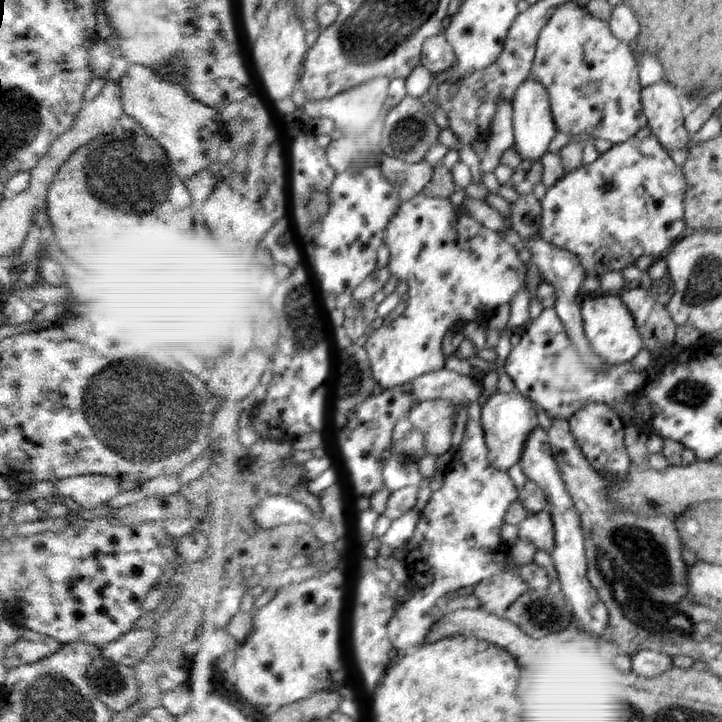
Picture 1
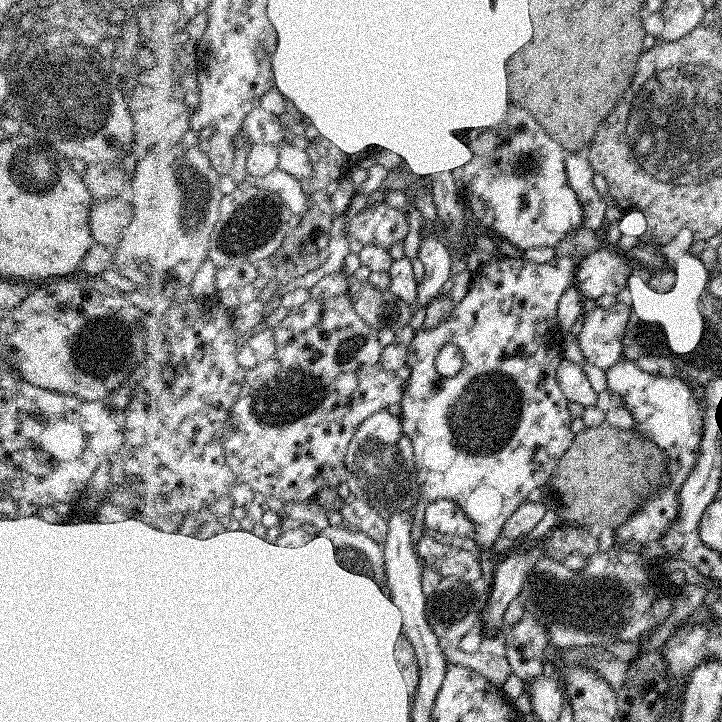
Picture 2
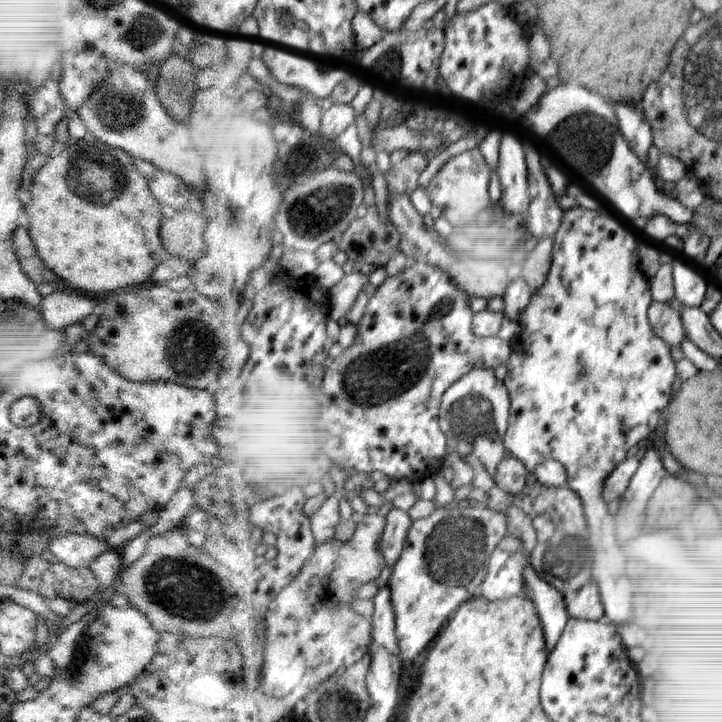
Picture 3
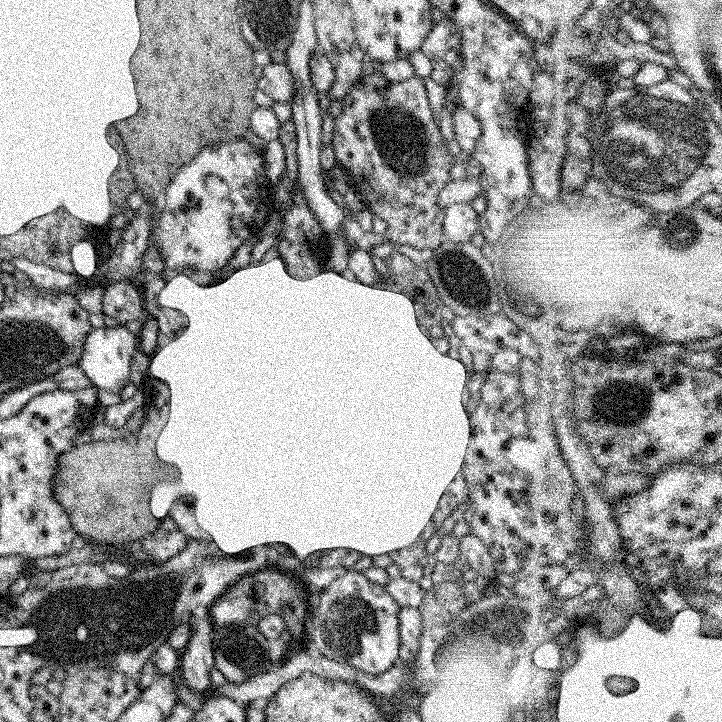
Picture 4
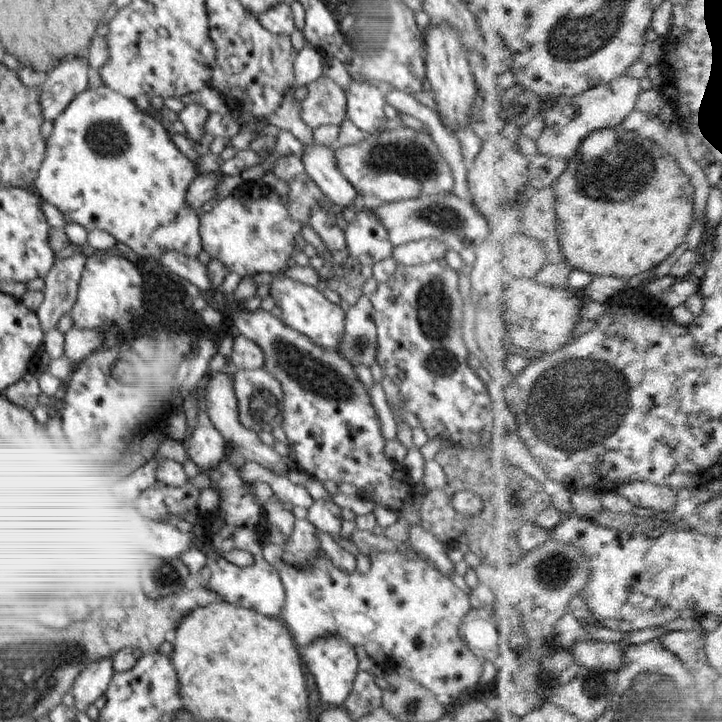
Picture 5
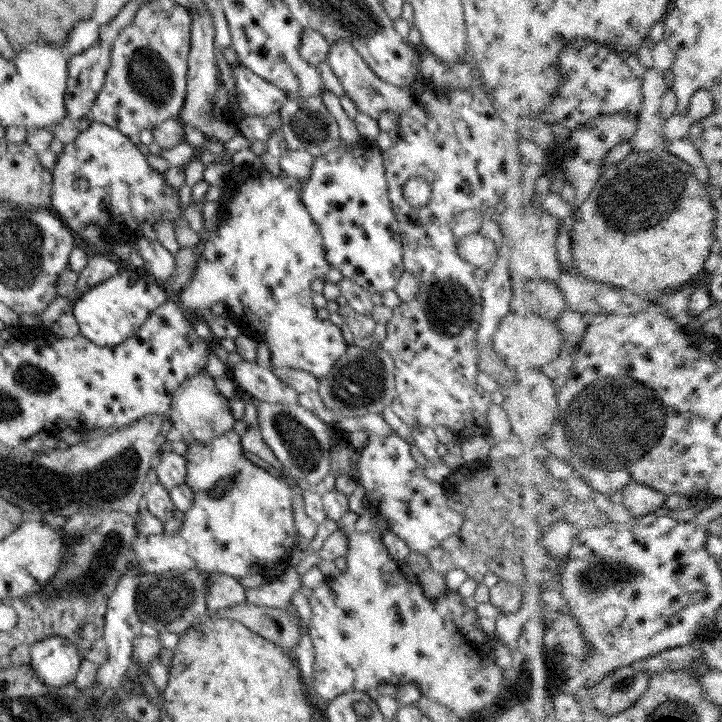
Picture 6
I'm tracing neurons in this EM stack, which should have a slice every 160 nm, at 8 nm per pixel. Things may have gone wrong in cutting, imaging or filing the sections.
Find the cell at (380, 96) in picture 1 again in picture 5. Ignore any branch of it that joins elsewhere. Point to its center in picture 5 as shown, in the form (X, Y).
(365, 104)

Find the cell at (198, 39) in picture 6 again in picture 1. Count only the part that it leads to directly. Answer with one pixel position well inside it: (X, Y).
(532, 127)

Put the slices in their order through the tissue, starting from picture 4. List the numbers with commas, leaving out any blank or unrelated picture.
4, 2, 3, 5, 1, 6

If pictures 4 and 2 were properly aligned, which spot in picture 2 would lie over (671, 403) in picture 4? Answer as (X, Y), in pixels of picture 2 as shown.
(28, 334)

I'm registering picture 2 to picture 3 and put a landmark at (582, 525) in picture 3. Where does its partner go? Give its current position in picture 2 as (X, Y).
(484, 568)

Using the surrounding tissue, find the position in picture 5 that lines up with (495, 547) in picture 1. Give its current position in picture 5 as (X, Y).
(189, 508)

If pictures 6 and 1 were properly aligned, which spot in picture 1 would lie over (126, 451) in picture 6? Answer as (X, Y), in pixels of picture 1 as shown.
(595, 466)

